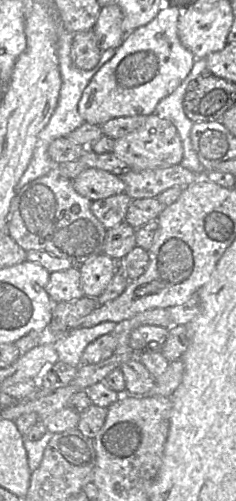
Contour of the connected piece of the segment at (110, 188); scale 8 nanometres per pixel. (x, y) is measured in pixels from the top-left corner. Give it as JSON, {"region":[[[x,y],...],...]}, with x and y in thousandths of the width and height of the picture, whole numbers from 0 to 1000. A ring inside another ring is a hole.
{"region":[[[369,335],[305,359],[326,385],[398,401],[445,397],[530,381],[525,361],[466,343]]]}

